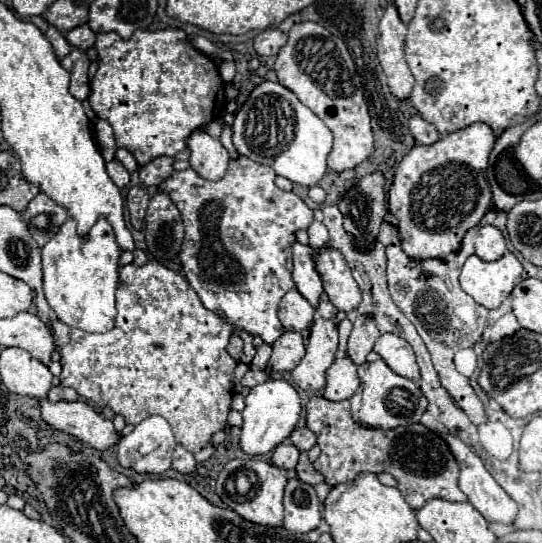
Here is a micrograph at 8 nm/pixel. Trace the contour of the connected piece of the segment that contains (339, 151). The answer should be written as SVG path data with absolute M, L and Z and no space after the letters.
M298 22L288 32L288 42L280 48L274 70L278 82L292 90L298 100L308 106L334 134L334 146L328 156L330 170L342 172L356 168L372 154L374 138L362 82L356 74L348 46L340 38L332 36L324 26L316 22Z

